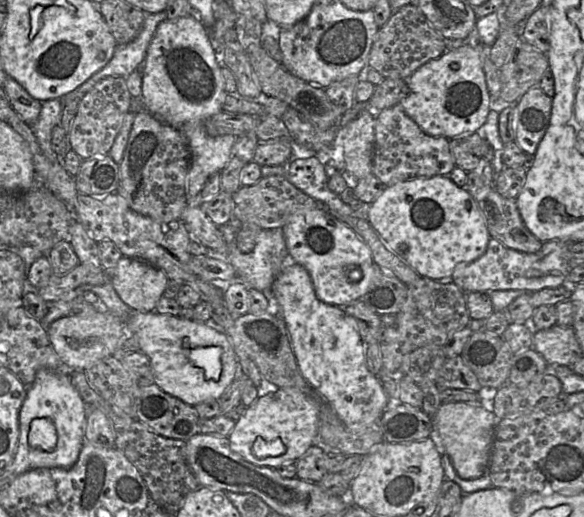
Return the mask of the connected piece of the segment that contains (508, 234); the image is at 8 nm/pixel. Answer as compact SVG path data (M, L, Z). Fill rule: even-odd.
M491 189L477 203L491 238L507 248L523 253L532 254L541 249L543 242L525 226L516 199L505 198L495 189Z

